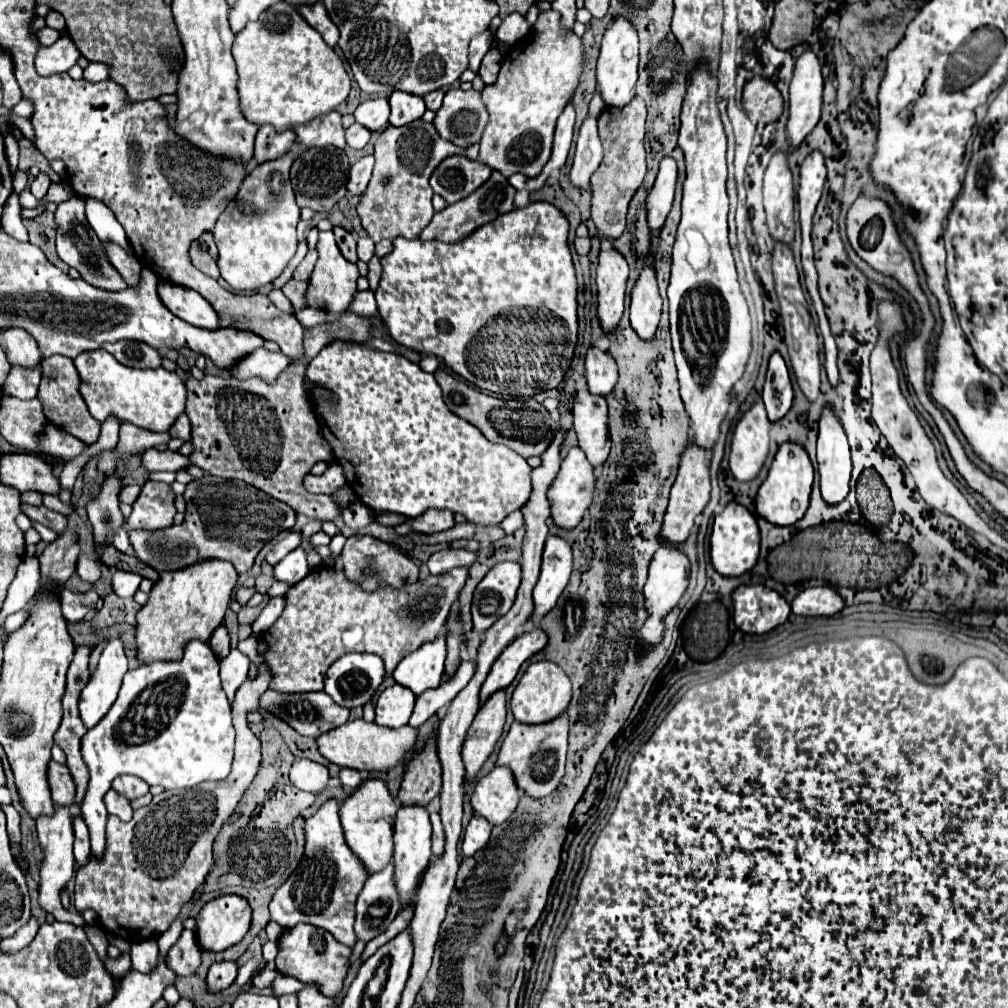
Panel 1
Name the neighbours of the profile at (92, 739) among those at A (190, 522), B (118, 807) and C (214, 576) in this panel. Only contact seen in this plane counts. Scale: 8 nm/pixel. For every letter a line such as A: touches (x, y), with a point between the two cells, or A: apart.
A: apart
B: touches (104, 802)
C: touches (176, 660)

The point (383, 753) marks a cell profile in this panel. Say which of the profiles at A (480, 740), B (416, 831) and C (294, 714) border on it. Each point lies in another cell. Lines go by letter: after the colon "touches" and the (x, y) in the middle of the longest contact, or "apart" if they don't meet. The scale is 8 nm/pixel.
A: apart
B: apart
C: touches (331, 729)

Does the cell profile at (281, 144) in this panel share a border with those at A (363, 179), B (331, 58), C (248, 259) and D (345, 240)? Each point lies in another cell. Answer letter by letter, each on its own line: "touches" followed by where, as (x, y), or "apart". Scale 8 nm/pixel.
A: apart
B: touches (273, 127)
C: touches (275, 157)
D: apart

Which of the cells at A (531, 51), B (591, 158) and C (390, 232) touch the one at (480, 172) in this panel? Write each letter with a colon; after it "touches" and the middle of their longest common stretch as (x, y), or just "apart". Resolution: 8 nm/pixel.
A: touches (485, 164)
B: apart
C: touches (438, 165)

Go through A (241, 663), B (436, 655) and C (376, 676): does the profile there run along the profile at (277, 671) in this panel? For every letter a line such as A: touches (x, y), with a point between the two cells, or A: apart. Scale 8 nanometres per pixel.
A: apart
B: touches (413, 651)
C: touches (349, 653)

